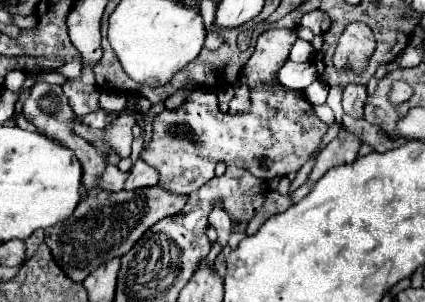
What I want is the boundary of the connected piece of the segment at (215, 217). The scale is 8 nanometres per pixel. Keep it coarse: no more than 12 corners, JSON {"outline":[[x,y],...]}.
{"outline":[[220,200],[212,204],[210,224],[218,232],[218,244],[226,246],[234,226]]}

